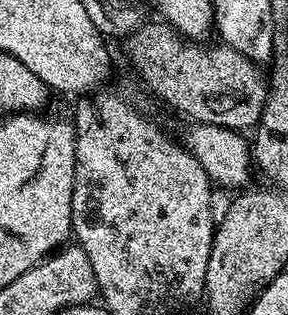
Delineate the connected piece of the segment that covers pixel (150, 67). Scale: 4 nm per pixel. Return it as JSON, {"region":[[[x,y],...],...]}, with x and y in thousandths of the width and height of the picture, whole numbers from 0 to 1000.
{"region":[[[576,70],[510,73],[486,73],[483,86],[438,117],[434,137],[441,178],[455,187],[472,235],[510,263],[514,286],[545,314],[569,317],[587,340],[611,343],[628,365],[653,368],[653,384],[681,394],[736,394],[819,413],[872,413],[889,403],[920,337],[931,286],[931,257],[917,232],[899,232],[903,206],[889,194],[851,184],[851,171],[771,133],[747,133],[736,152],[715,152],[715,137],[618,111]]]}

